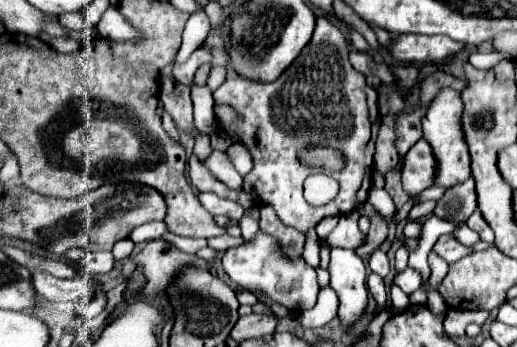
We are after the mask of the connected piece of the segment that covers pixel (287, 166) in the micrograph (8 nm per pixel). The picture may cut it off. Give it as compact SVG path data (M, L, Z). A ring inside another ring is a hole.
M317 19L317 27L309 45L301 51L301 55L293 61L293 65L275 81L275 83L249 83L233 73L227 75L225 83L215 89L213 99L217 105L229 105L237 113L235 125L231 125L231 133L239 143L251 153L253 169L243 177L243 191L251 195L251 199L261 205L273 207L275 215L287 225L301 233L313 229L323 217L327 215L345 215L355 211L359 205L365 203L367 193L371 189L371 169L373 169L373 153L375 153L375 139L381 125L379 107L377 107L377 91L367 87L365 77L353 69L349 63L349 43L341 29L331 23L329 19ZM309 147L331 147L343 153L345 167L339 171L321 169L321 167L307 167L299 163L299 153ZM311 173L325 173L339 181L339 197L325 207L311 207L303 197L303 181Z

